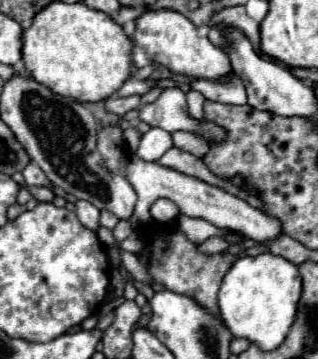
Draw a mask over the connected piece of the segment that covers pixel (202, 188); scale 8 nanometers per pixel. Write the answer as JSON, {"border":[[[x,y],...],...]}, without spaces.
{"border":[[[130,155],[130,163],[126,163],[126,171],[124,171],[126,179],[130,181],[130,185],[136,189],[138,195],[138,203],[134,209],[134,215],[130,217],[130,223],[134,229],[140,227],[140,223],[150,223],[150,205],[160,199],[166,197],[170,201],[174,201],[180,209],[182,215],[186,217],[194,217],[194,219],[206,219],[216,227],[226,227],[232,231],[238,231],[254,241],[266,241],[266,239],[274,239],[276,235],[280,235],[280,221],[272,219],[268,215],[264,215],[260,209],[254,209],[252,205],[248,205],[246,201],[226,193],[220,187],[208,185],[196,177],[184,175],[176,169],[164,167],[156,161],[144,161],[136,155]]]}

